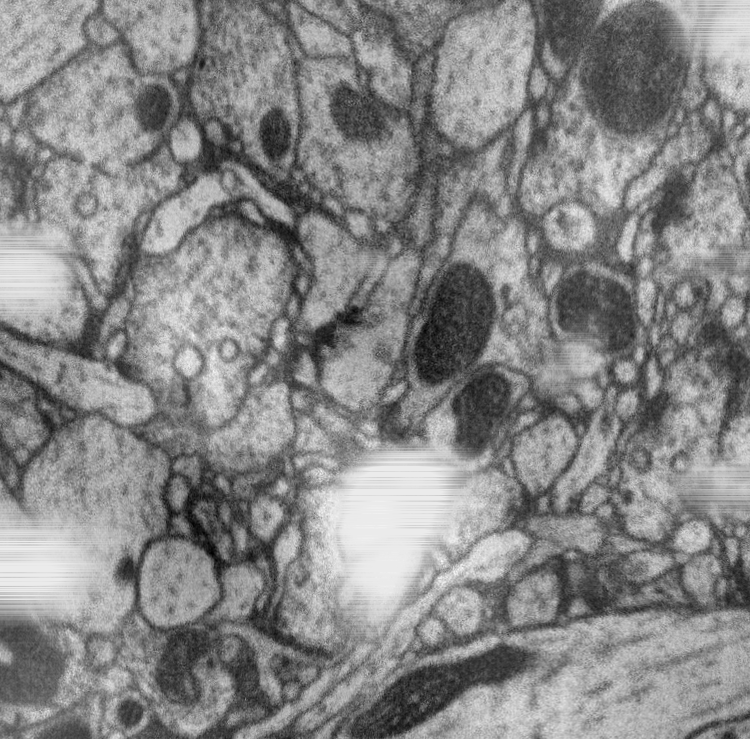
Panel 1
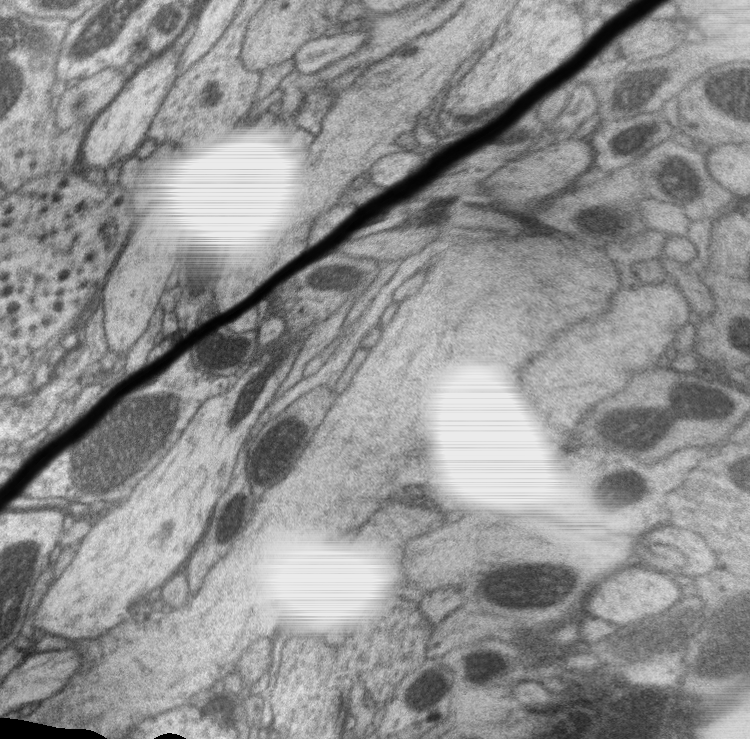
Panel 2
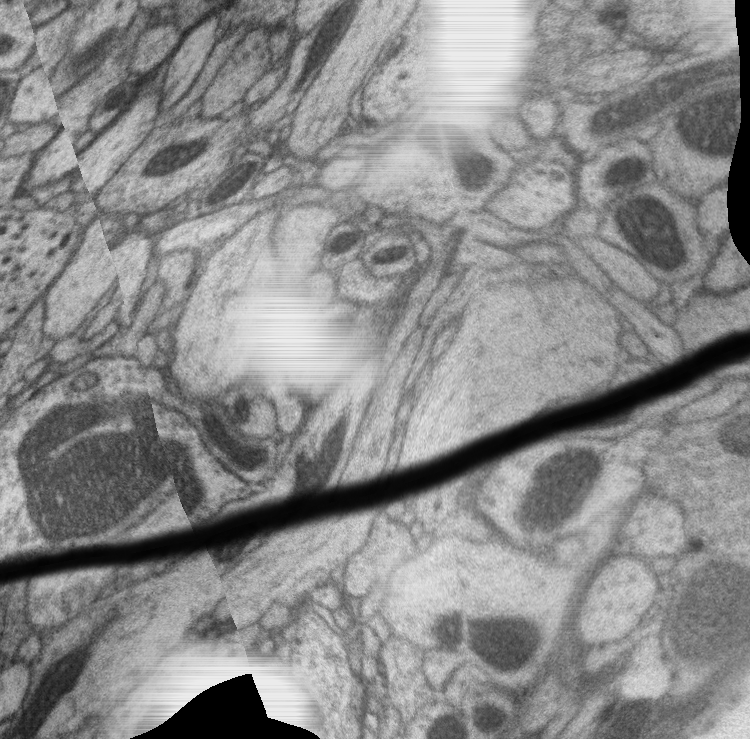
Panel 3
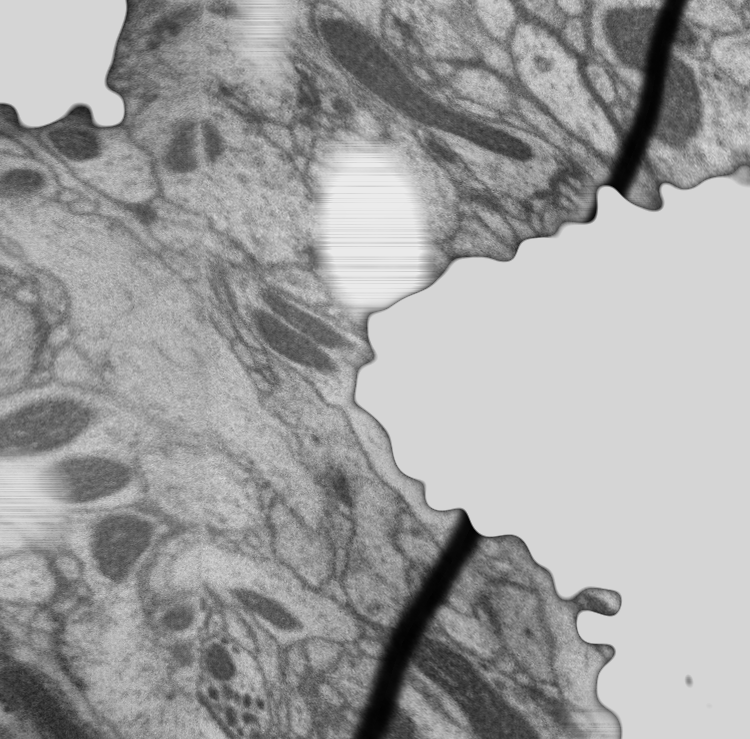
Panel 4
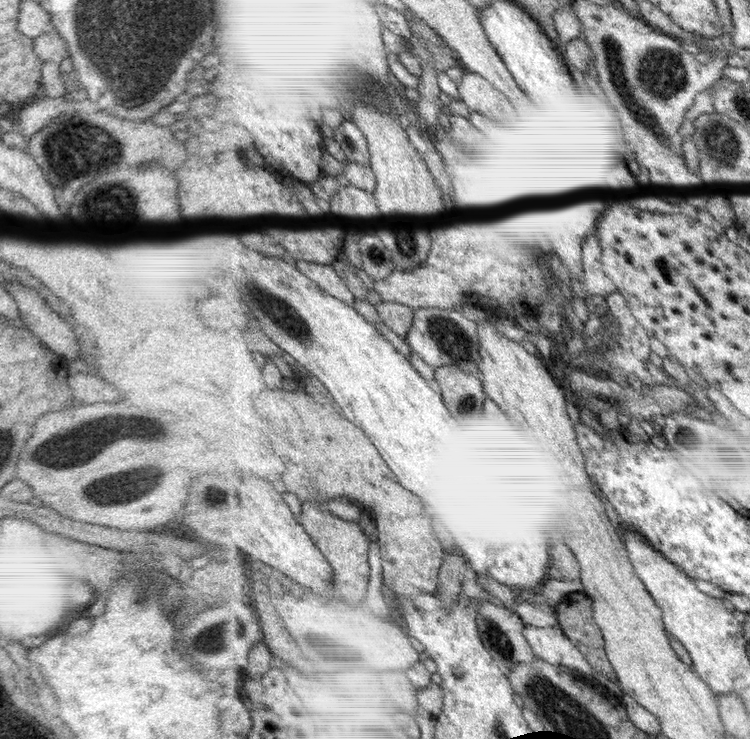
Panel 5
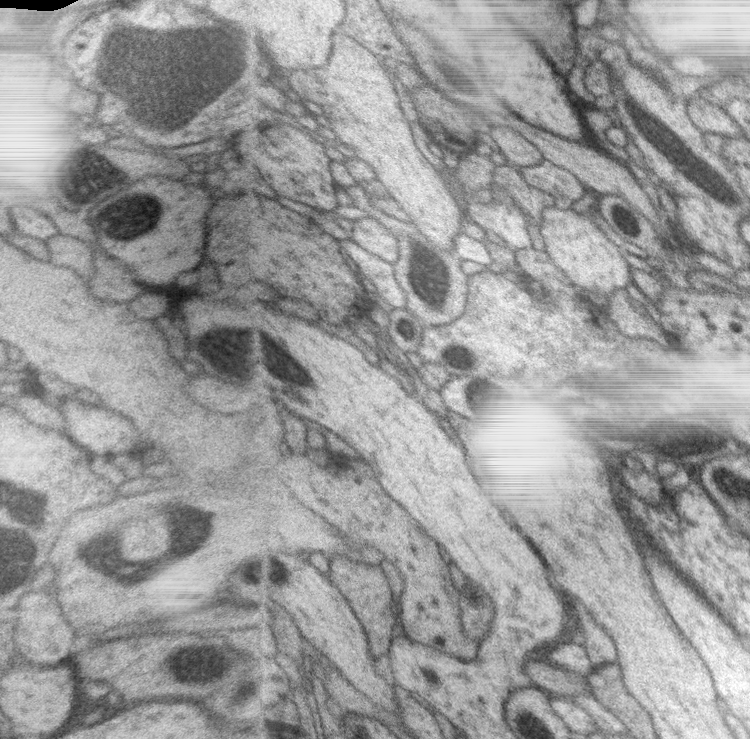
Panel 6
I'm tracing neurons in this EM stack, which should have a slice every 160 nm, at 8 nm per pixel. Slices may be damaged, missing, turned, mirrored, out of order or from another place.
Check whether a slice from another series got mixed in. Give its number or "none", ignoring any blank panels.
1

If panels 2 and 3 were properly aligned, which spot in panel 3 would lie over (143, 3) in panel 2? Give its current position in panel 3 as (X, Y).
(93, 88)

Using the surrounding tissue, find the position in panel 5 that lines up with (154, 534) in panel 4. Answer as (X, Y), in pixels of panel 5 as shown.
(183, 551)

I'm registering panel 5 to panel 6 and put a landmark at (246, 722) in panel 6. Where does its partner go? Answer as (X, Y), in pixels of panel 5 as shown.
(217, 662)

